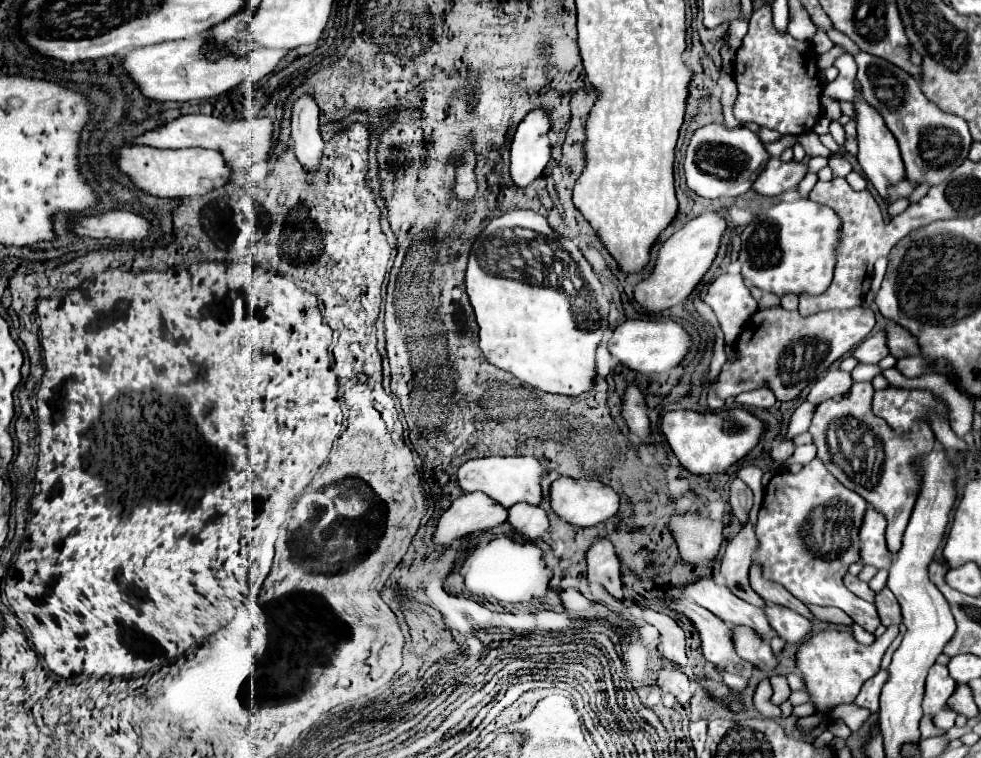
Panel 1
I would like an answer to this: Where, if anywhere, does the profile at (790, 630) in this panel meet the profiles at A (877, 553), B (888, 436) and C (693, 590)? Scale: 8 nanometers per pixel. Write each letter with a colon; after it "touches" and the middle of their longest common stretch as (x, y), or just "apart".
A: apart
B: apart
C: touches (768, 620)

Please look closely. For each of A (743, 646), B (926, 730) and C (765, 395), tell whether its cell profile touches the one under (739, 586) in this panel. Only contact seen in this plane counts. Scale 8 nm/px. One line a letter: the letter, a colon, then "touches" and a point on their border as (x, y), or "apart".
A: apart
B: apart
C: apart

